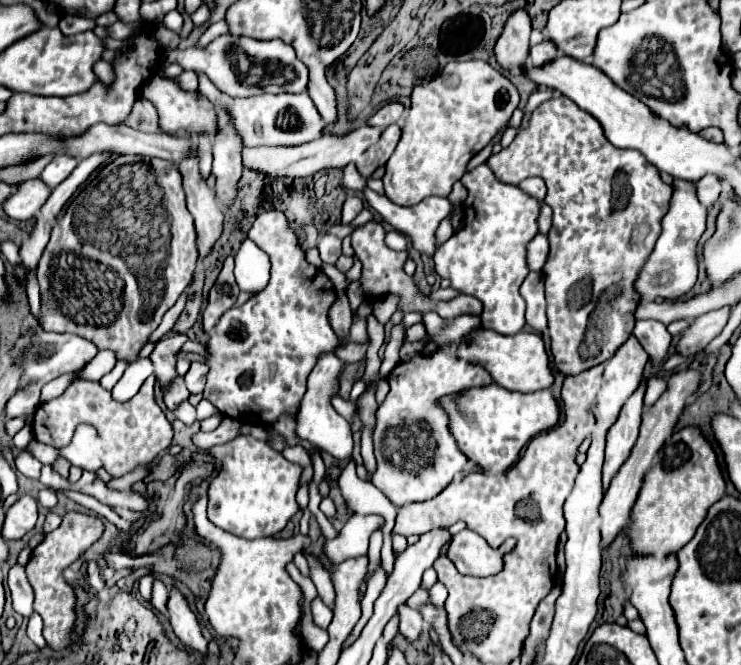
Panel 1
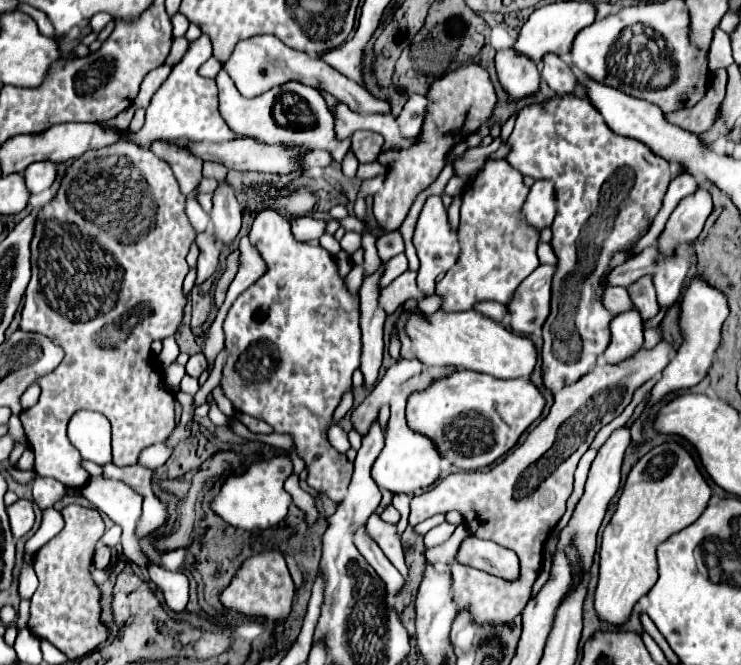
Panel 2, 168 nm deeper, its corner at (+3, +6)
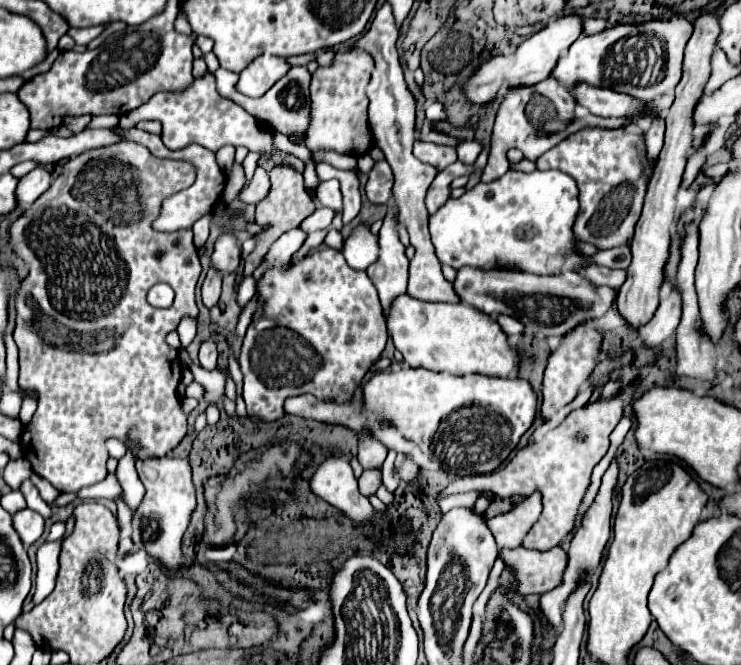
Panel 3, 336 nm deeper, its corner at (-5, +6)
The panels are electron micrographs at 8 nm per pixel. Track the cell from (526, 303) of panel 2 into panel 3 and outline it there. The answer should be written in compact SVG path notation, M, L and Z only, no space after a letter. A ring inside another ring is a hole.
M463 266L455 276L455 292L463 302L485 314L507 314L525 324L527 330L539 336L561 336L589 320L599 320L615 300L615 290L593 286L577 274L535 276L511 270L481 270Z

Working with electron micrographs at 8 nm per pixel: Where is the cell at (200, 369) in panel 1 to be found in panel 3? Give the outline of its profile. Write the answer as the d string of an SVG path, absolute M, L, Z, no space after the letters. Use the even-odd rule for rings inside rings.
M213 340L201 342L201 346L199 346L199 364L205 370L215 370L215 366L217 366L217 348L215 348Z

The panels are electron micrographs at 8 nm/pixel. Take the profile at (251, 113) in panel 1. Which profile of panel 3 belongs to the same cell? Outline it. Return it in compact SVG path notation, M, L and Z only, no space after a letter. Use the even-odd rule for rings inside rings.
M291 66L291 70L287 70L287 74L283 78L279 78L267 90L267 94L261 96L261 98L257 98L257 100L255 98L247 98L247 96L243 96L243 94L237 92L237 88L235 88L237 74L233 74L229 70L223 70L223 68L217 68L213 74L215 74L215 82L217 82L219 94L223 94L225 98L231 98L239 106L243 106L257 120L257 124L261 128L279 130L285 136L291 136L291 134L305 136L305 132L309 128L309 108L311 108L311 98L309 98L311 74L309 74L309 70L305 66Z

